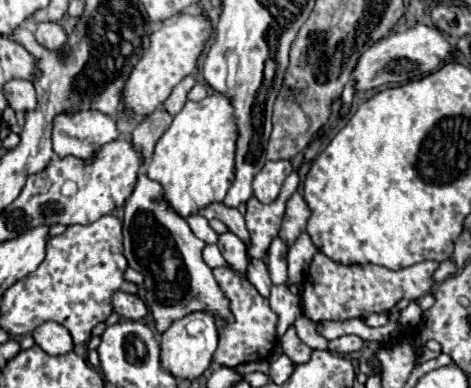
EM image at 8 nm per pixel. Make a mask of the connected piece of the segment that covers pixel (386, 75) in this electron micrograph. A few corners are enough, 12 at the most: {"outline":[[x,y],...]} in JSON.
{"outline":[[414,25],[368,47],[352,69],[356,93],[420,79],[452,45]]}

